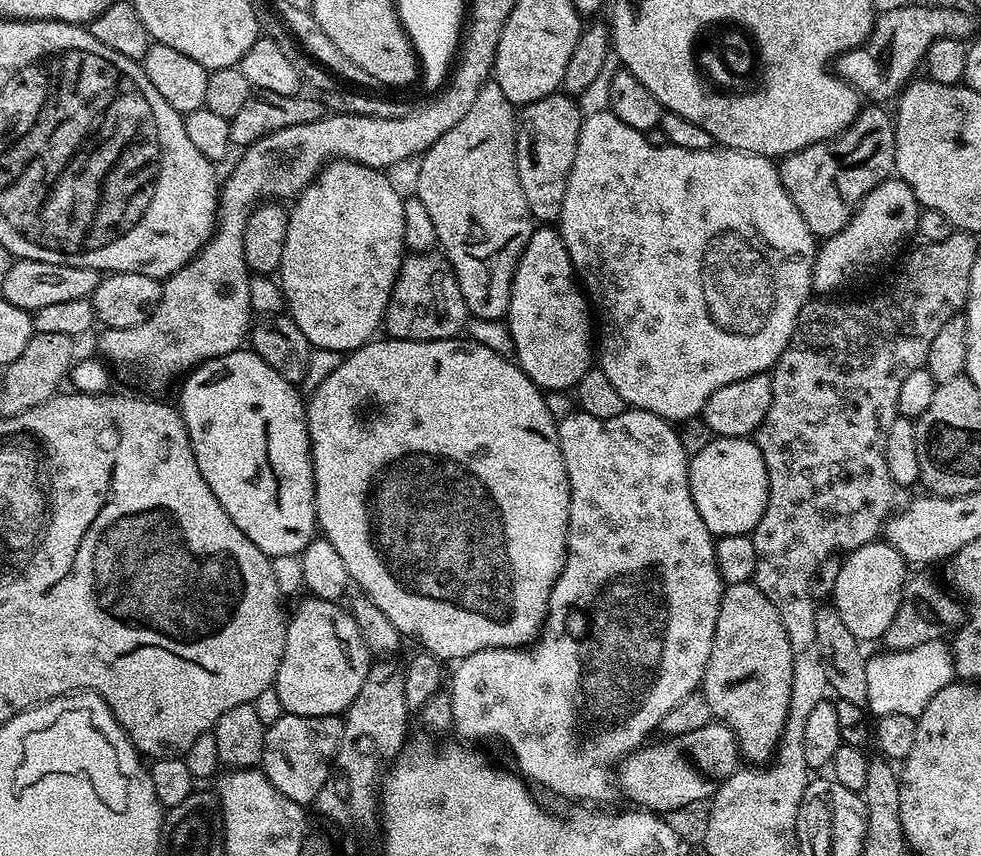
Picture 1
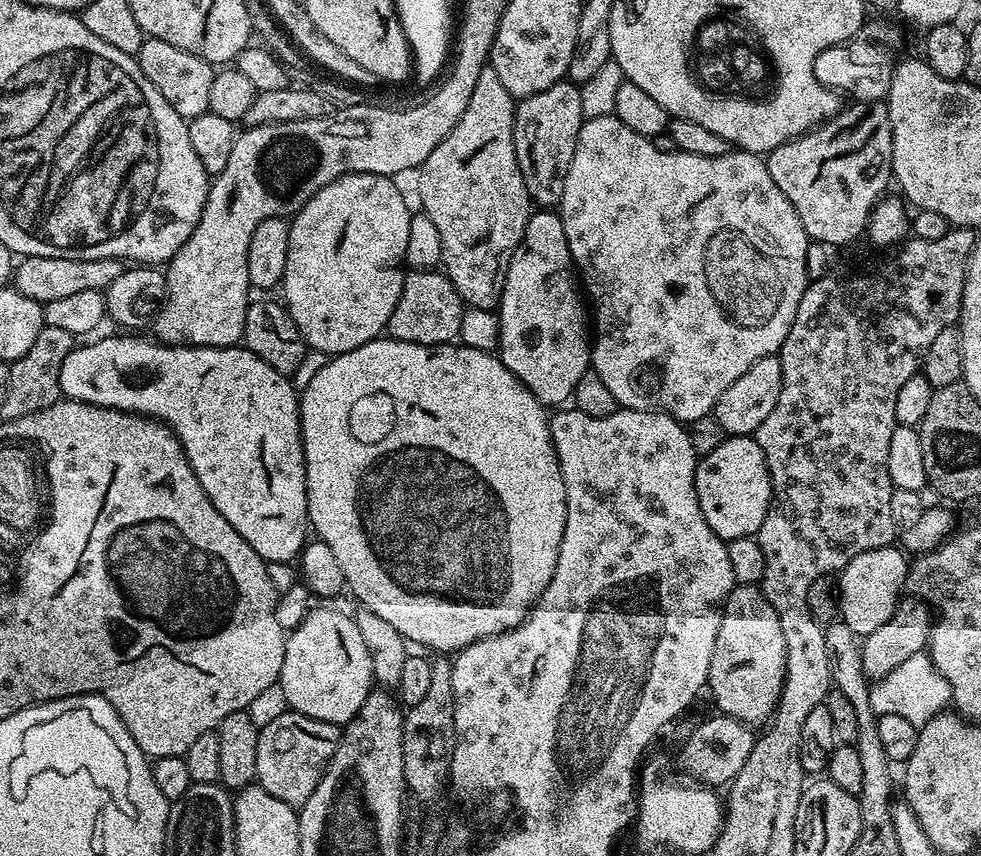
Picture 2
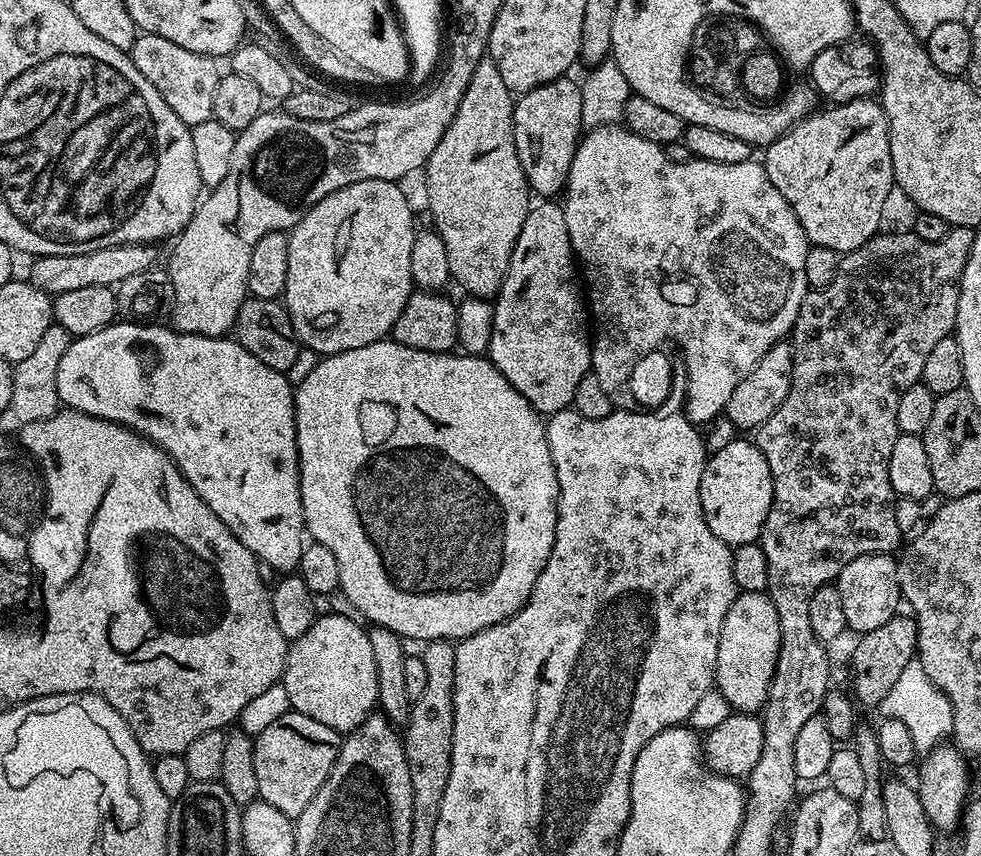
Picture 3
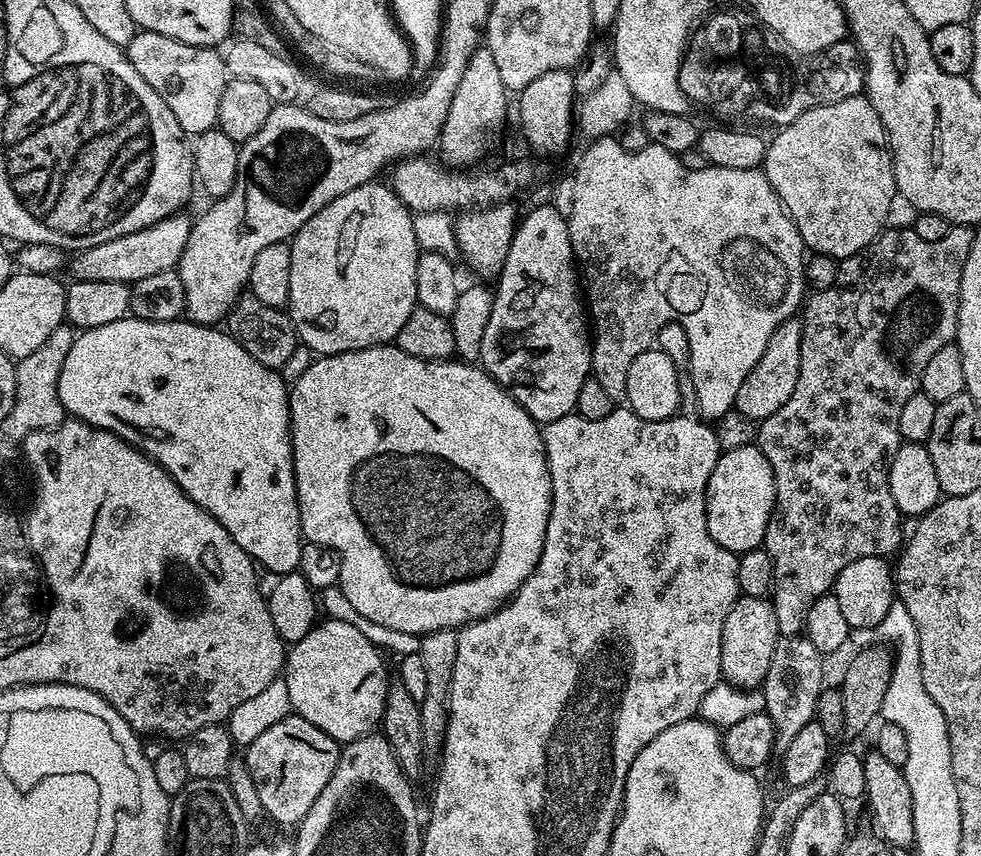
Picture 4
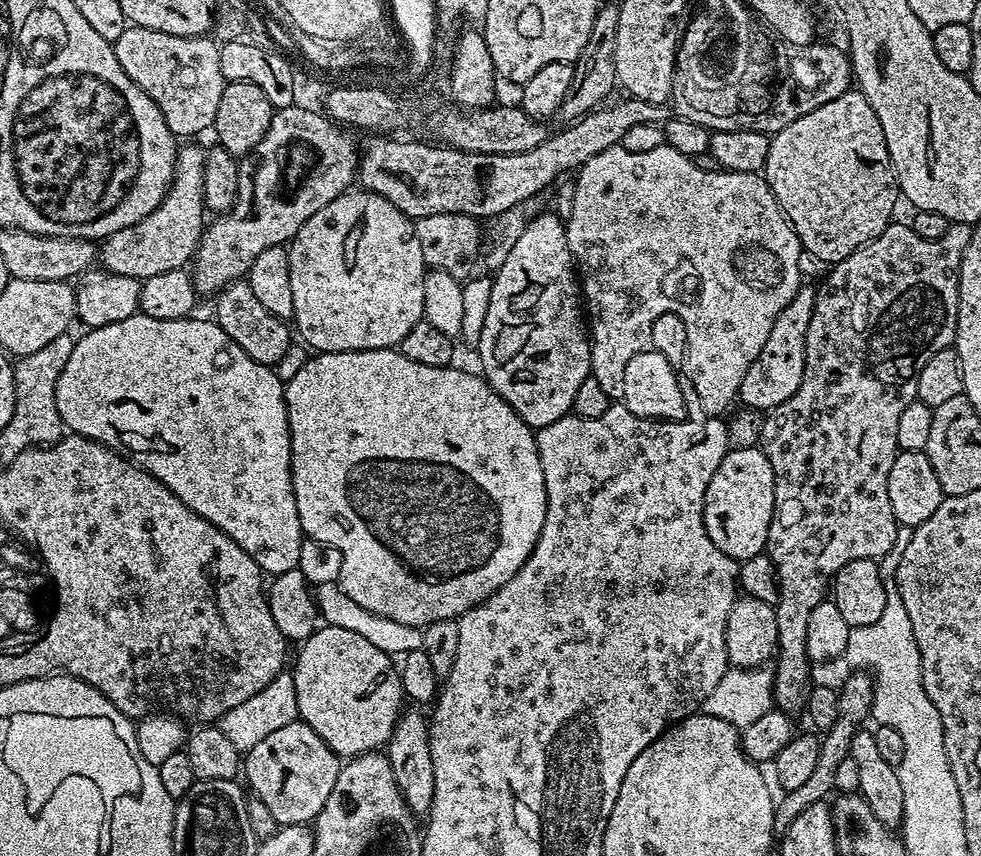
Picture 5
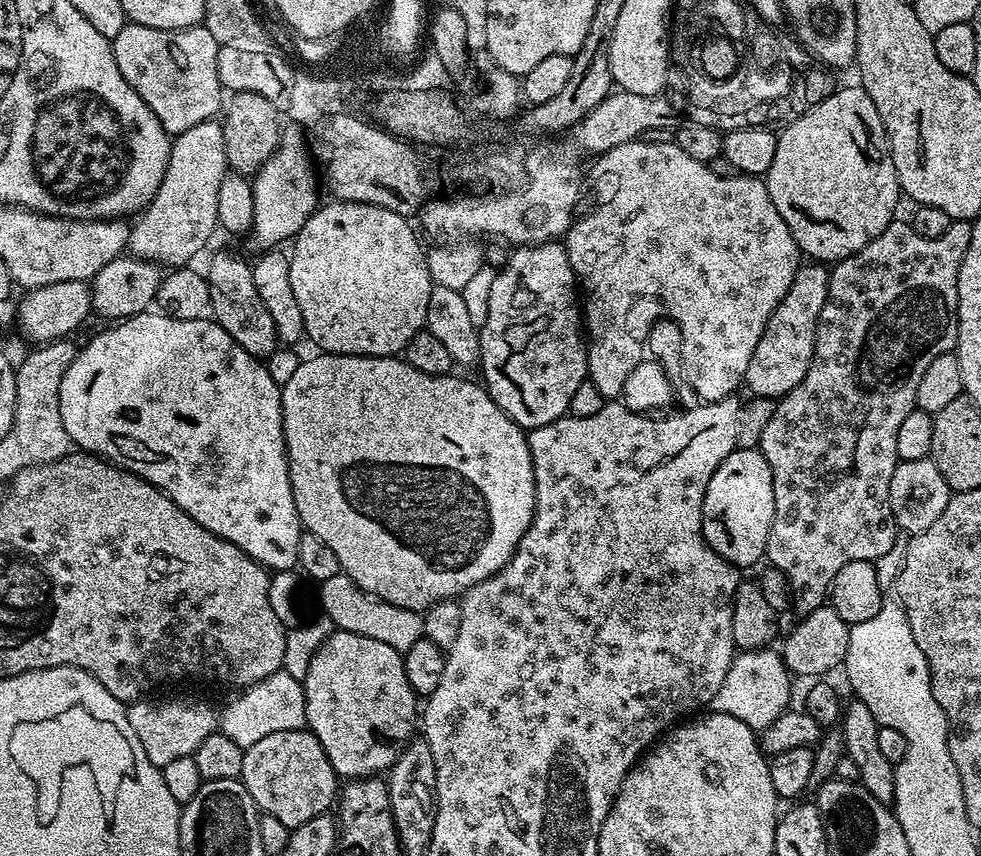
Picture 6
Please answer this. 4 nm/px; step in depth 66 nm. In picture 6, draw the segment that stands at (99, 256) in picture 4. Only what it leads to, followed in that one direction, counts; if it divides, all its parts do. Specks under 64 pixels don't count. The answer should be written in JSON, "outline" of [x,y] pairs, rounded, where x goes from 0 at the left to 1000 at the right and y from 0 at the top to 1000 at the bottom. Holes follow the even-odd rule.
{"outline":[[[217,138],[194,147],[194,152],[182,155],[175,164],[175,174],[171,186],[171,197],[165,208],[165,217],[157,227],[150,243],[138,254],[130,273],[129,293],[141,304],[153,304],[160,311],[188,311],[207,292],[212,279],[222,271],[222,217],[232,196],[232,186],[228,179],[226,161],[227,144]]]}

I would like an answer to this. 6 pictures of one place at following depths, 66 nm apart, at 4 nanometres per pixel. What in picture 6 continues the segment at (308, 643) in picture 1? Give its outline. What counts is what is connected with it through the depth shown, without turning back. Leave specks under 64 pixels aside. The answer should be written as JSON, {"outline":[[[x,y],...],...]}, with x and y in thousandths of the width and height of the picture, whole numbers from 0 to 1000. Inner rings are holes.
{"outline":[[[339,737],[319,766],[309,794],[313,854],[319,855],[347,909],[379,909],[391,904],[408,884],[426,850],[426,814],[414,794],[412,769],[402,755],[369,741]]]}

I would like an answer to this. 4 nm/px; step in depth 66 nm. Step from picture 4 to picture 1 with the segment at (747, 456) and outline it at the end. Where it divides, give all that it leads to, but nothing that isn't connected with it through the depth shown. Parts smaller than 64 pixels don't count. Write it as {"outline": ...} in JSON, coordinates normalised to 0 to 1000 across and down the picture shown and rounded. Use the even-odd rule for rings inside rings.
{"outline":[[[732,509],[704,529],[701,539],[701,568],[716,600],[716,610],[727,627],[764,625],[773,614],[783,585],[781,540],[770,513],[753,509]]]}

